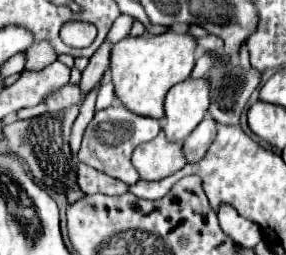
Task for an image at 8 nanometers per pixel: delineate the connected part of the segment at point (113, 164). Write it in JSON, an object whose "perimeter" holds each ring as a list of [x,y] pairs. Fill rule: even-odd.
{"perimeter":[[[113,104],[105,110],[95,112],[93,120],[89,122],[85,136],[83,136],[81,150],[79,150],[79,162],[105,172],[107,176],[123,180],[125,184],[135,184],[139,180],[139,174],[131,164],[131,154],[139,144],[155,138],[159,134],[159,130],[161,130],[159,120],[137,116],[137,114],[129,112],[125,106]]]}

